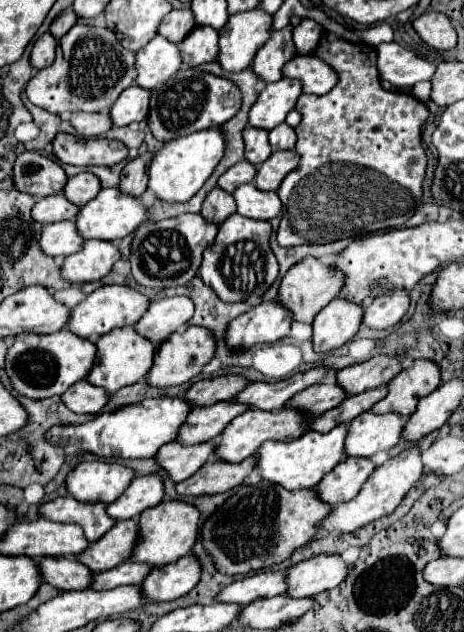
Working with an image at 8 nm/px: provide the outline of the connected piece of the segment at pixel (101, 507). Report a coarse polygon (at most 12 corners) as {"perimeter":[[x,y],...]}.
{"perimeter":[[59,497],[39,507],[39,517],[77,523],[87,541],[97,541],[115,521],[105,503]]}

